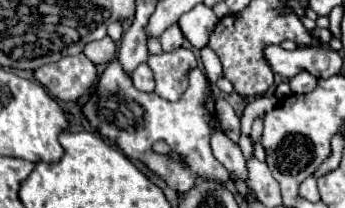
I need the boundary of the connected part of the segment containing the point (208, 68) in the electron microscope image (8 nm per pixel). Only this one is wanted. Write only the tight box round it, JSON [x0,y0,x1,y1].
[201,47,223,81]

